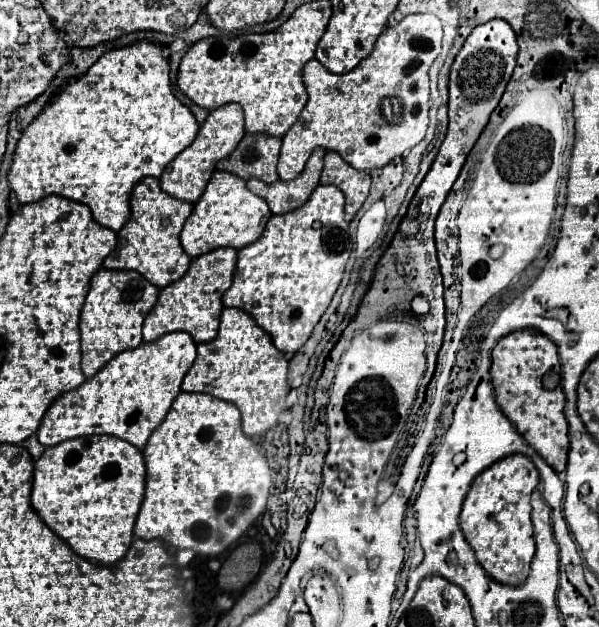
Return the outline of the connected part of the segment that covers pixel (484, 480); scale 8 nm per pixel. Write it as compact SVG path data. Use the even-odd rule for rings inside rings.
M508 455L482 471L462 505L460 527L478 563L486 573L504 585L522 585L530 573L534 557L534 537L530 521L530 493L538 485L538 471L524 455Z

